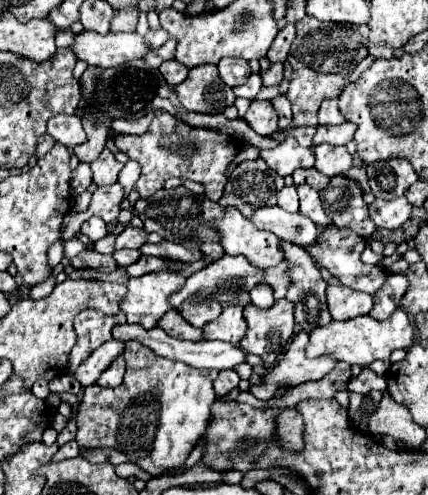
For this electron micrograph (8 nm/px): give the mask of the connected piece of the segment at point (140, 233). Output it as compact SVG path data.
M126 227L126 229L118 235L118 239L116 239L116 249L124 249L124 247L128 247L128 249L138 249L140 245L146 243L146 237L148 237L148 233L146 233L144 229Z

